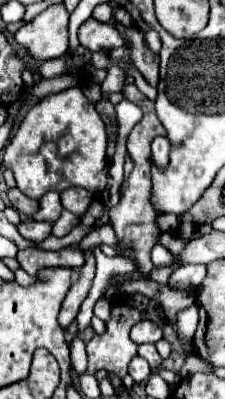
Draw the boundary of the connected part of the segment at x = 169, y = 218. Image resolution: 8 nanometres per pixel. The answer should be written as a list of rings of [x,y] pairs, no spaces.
[[[174,213],[160,214],[158,223],[162,225],[162,231],[172,231],[172,233],[178,231],[178,215],[174,215]]]

